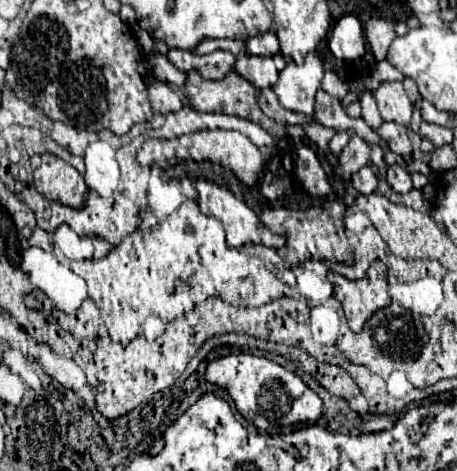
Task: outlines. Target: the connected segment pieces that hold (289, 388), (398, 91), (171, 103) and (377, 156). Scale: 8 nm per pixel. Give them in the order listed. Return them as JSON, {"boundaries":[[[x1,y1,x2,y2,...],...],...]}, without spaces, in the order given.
{"boundaries":[[[252,354,222,356,208,364,206,380,224,388,234,400,236,410,260,430,268,430,270,426,316,422,322,416,322,400,318,398,318,394,312,392,294,372,268,358]],[[384,82,374,92,374,98,378,102,378,110,384,122,396,122,402,126,408,126,412,116,412,102,406,96,400,82]],[[158,80,148,88,148,100,152,104,152,110,158,114,178,112,182,108,180,98,168,88,166,82,158,82]],[[370,144,370,162,374,164,374,166,378,166,379,174,382,174,382,178,384,178,384,172,386,172,386,164,384,164,384,152,382,152,382,148,380,146,376,146,376,144]]]}

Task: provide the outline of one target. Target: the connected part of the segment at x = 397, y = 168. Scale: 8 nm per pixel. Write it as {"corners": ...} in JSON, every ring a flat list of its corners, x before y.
{"corners":[[392,164,388,166,388,172,386,172,386,182,388,186,398,192,398,194,408,194,414,186,412,186,412,176,408,170,404,170,400,164]]}

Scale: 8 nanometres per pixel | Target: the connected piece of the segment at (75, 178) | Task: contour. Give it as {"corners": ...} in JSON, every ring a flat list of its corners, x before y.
{"corners":[[42,154,40,168,34,170,36,190,52,202,60,202,70,208,84,208,88,188,78,170,54,154]]}

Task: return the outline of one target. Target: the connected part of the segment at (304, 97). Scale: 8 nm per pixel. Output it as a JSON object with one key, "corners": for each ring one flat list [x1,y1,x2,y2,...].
{"corners":[[310,54,302,66,290,62,274,84,274,92,286,110,314,116,314,96,320,88,324,68,322,62]]}

